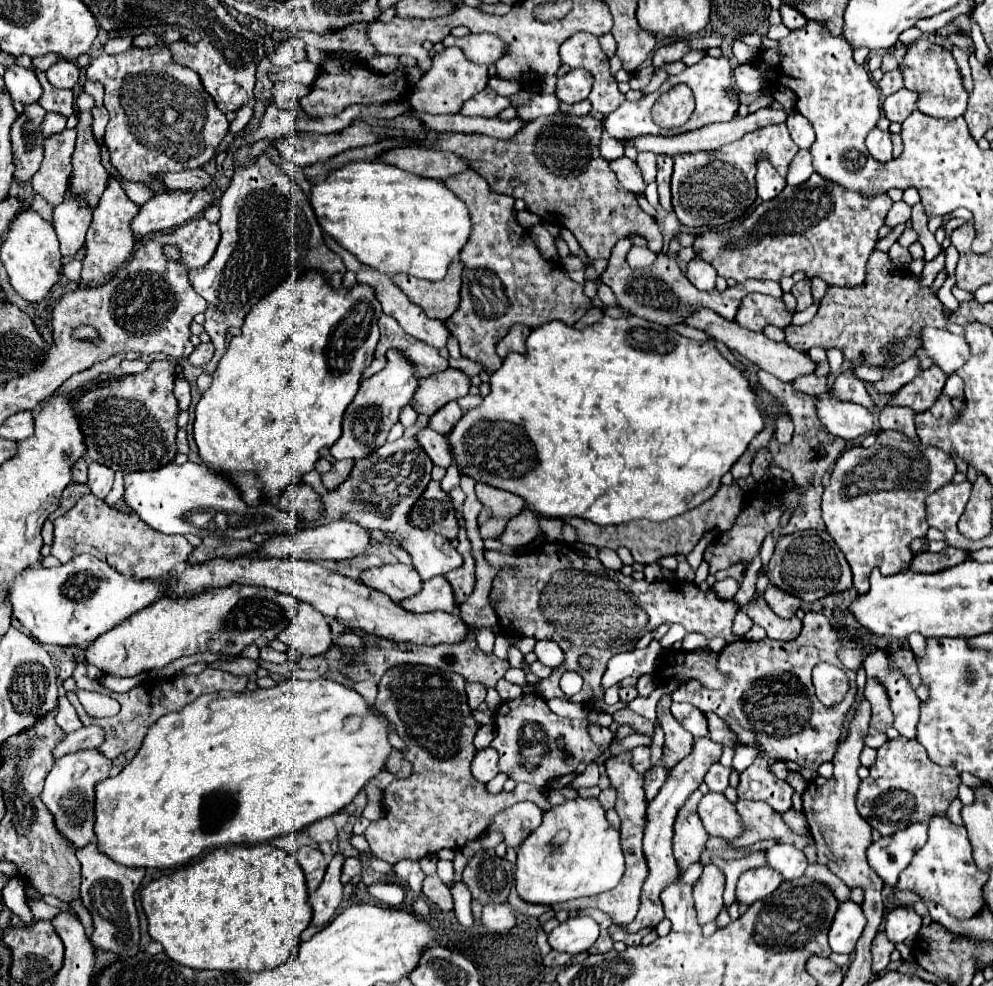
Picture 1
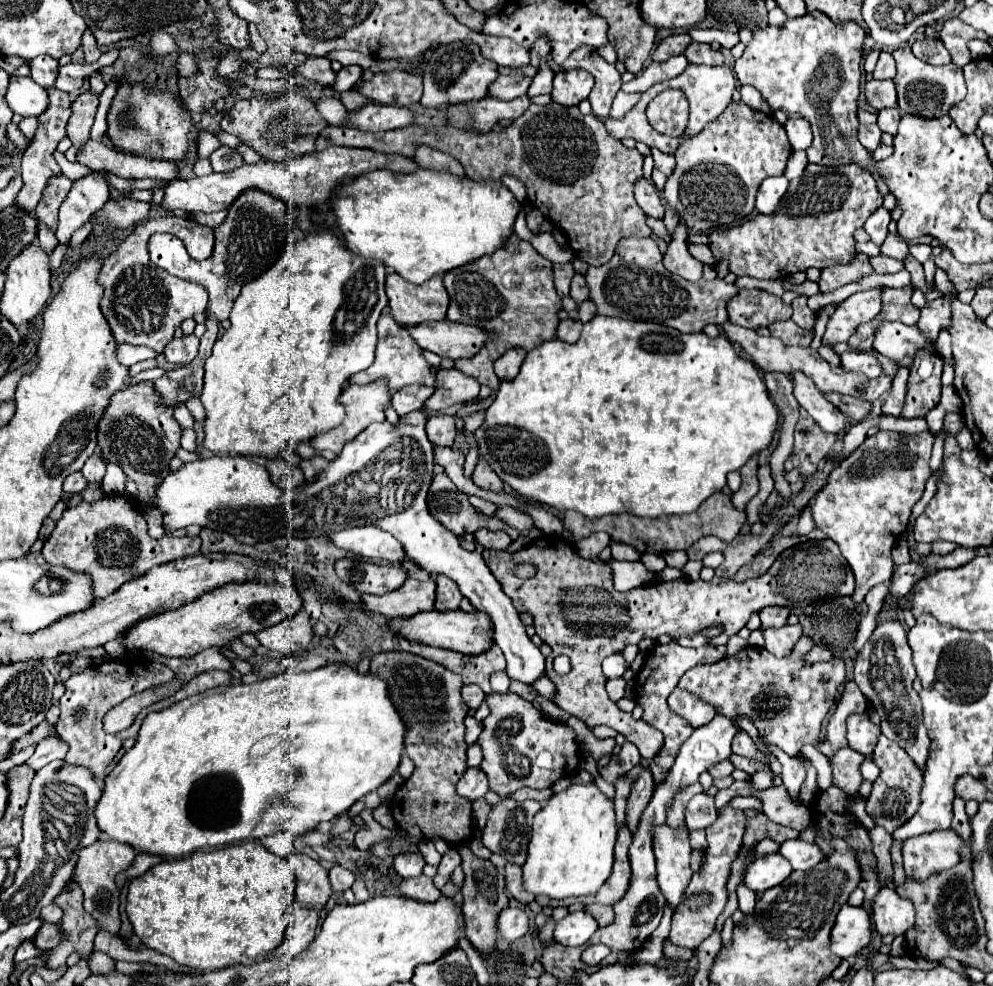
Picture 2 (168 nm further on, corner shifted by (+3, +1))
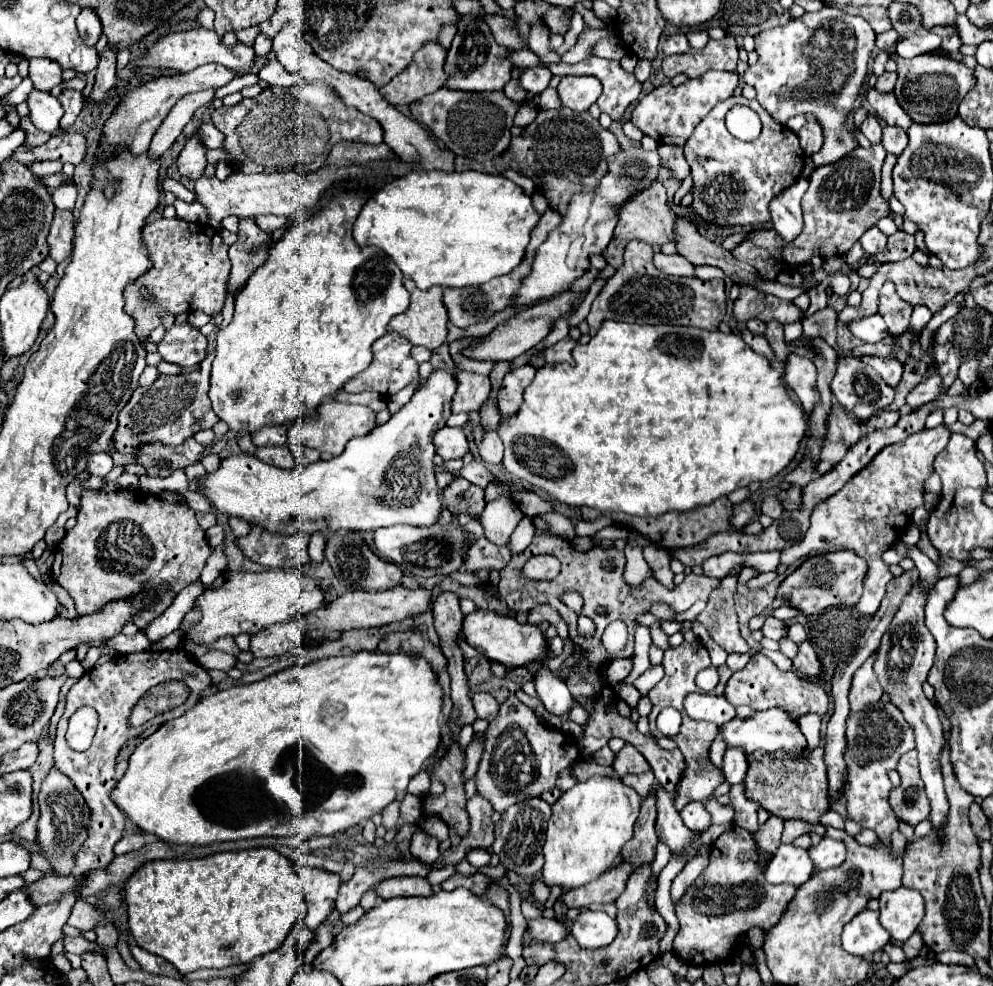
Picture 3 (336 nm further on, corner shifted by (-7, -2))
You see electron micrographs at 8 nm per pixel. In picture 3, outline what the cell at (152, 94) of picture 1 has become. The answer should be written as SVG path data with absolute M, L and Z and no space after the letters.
M82 8L76 24L78 24L78 32L84 38L84 42L94 46L102 34L102 24L100 24L100 18L96 16L96 12L92 8Z

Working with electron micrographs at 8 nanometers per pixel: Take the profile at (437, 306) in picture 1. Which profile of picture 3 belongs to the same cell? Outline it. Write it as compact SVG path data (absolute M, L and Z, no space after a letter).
M406 278L404 288L410 292L410 306L404 314L390 320L390 328L414 346L436 350L446 340L448 312L442 304L442 288L420 290Z

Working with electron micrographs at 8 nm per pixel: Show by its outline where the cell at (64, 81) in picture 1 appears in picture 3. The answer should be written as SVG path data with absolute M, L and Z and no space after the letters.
M32 58L28 68L28 78L34 82L36 90L50 92L62 82L62 68L48 58Z

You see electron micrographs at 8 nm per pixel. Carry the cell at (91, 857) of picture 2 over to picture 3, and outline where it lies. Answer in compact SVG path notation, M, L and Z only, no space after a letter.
M128 834L120 842L116 842L114 854L126 854L126 852L140 850L144 844L146 844L146 836L144 834Z

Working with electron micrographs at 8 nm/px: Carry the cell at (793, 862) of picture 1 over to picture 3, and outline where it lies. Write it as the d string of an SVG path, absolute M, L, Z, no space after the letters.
M822 838L822 842L810 848L810 858L820 870L836 868L846 860L846 846L834 838Z

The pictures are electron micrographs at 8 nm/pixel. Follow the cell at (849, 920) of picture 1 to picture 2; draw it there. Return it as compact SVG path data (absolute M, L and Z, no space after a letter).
M846 903L838 911L836 923L832 927L830 949L842 959L852 957L870 943L870 935L872 935L870 913L864 911L862 907Z

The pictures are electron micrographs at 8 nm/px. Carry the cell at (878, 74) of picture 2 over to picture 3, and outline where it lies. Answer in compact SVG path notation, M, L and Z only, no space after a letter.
M884 72L882 76L878 76L874 88L878 92L890 92L894 88L894 80L896 80L896 72Z

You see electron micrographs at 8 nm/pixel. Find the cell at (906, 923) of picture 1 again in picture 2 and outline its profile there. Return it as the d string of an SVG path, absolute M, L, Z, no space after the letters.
M884 887L872 901L872 925L880 935L904 935L914 925L914 905L902 897L892 887Z

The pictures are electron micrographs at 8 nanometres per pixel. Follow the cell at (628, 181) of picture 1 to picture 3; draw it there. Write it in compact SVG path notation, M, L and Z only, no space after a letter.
M676 218L676 240L678 240L678 254L682 254L692 264L708 264L720 268L728 278L742 278L746 282L762 280L760 274L740 260L736 260L728 250L724 250L720 244L704 238L698 234L692 222L686 218Z

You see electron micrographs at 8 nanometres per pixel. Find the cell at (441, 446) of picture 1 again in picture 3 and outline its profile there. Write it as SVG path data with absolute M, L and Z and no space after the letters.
M470 462L460 470L460 476L470 480L472 484L486 488L490 482L490 477L495 477L489 470L482 464L482 462Z

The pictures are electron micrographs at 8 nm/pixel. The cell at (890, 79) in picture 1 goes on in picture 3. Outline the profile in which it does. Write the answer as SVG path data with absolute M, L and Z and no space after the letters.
M874 88L868 90L868 102L874 108L874 112L888 124L888 126L898 126L902 130L908 130L912 120L908 114L904 114L904 110L900 108L900 104L896 102L896 96L890 94L880 94Z

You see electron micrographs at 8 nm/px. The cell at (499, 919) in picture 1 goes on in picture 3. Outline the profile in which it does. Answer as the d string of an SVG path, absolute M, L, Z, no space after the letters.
M540 916L536 920L530 920L528 928L530 928L530 934L536 940L540 940L540 942L552 942L552 944L556 944L556 942L564 940L564 936L568 936L568 930L566 930L564 922L556 920L556 918L548 920L548 918Z

